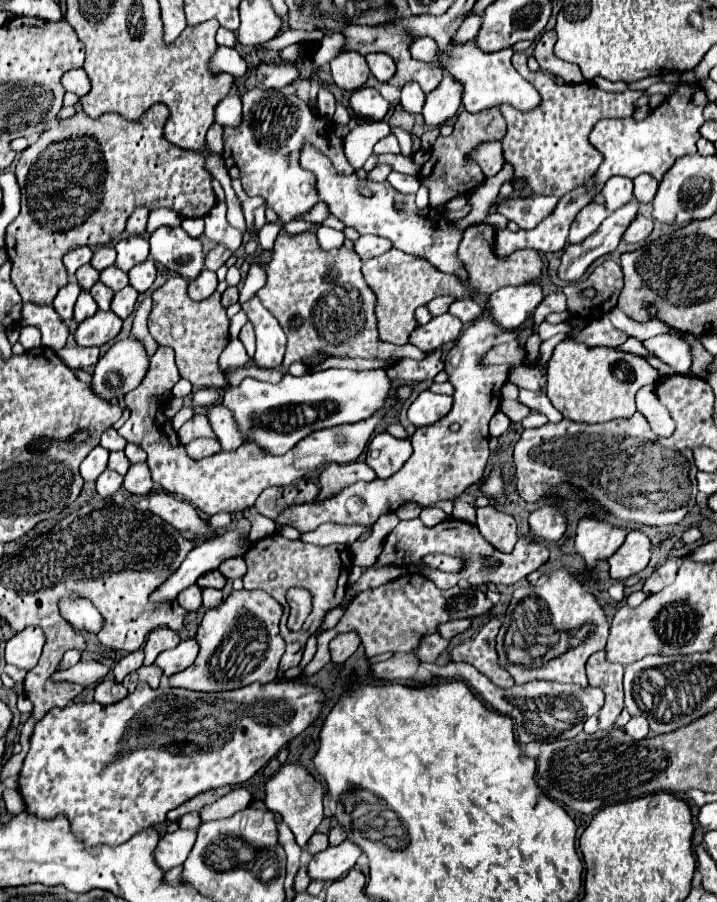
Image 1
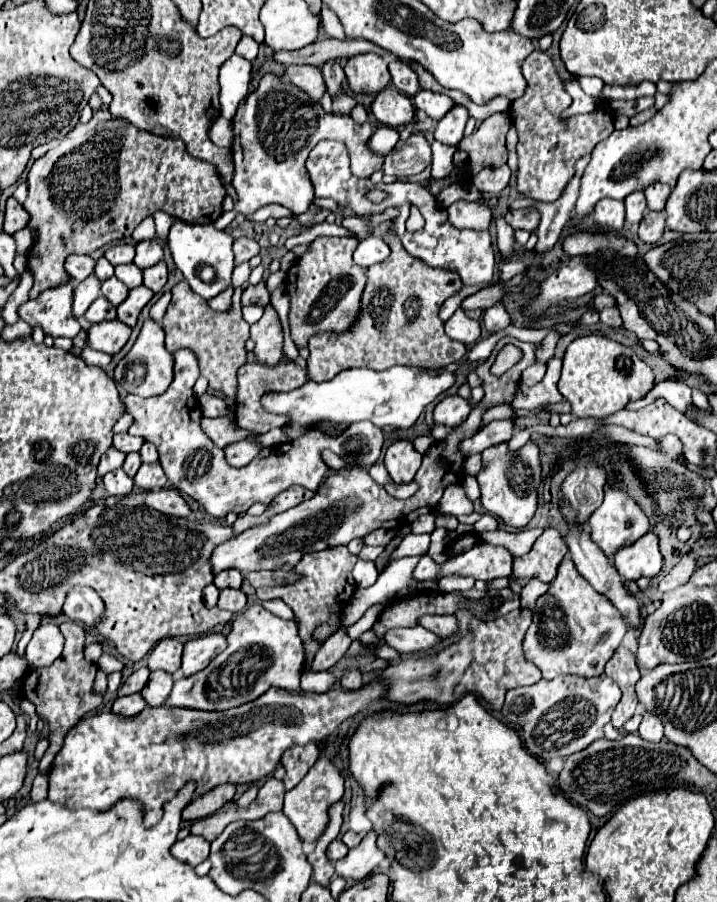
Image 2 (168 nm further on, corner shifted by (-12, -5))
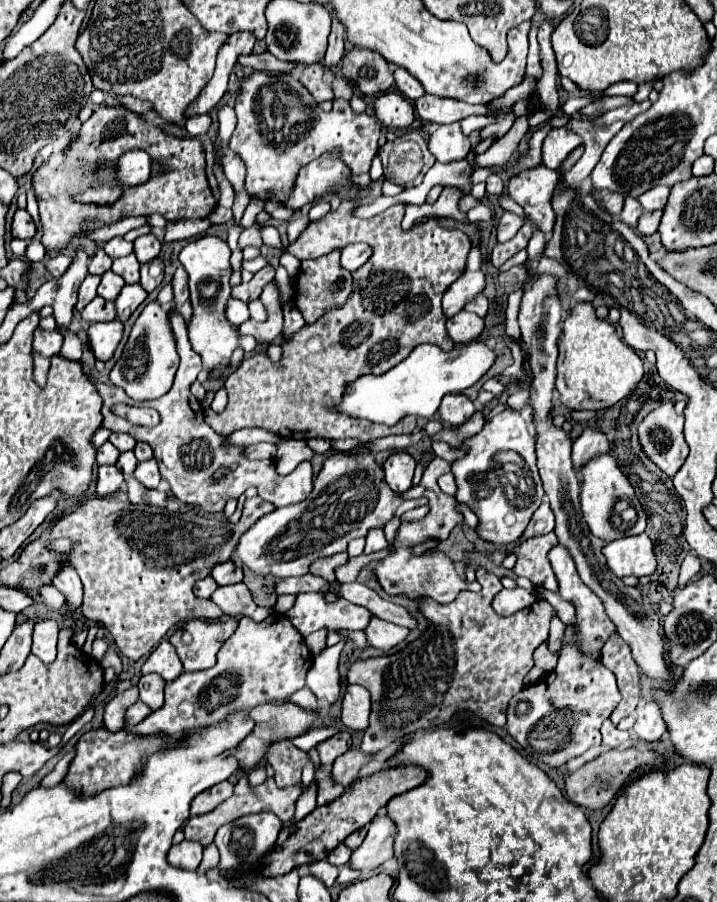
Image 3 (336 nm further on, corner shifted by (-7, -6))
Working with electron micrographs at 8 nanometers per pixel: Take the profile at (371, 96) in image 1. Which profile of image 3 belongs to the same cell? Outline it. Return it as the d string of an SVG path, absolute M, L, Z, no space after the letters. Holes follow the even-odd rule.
M389 91L375 99L375 117L385 127L405 129L415 121L415 111L403 95Z

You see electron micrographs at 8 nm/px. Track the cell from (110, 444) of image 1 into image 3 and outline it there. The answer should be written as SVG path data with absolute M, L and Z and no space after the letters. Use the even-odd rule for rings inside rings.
M111 433L109 441L119 449L119 451L131 451L135 447L135 439L127 433Z

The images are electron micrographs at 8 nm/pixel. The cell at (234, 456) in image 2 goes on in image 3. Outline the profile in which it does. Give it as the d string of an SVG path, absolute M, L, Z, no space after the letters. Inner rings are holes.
M257 443L247 447L247 457L251 459L275 459L277 455L277 445L271 443Z

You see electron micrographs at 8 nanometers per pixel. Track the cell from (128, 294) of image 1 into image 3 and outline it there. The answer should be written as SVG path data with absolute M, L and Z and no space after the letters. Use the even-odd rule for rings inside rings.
M133 283L133 285L125 285L123 291L119 293L115 305L117 305L117 317L121 321L127 321L129 315L145 301L147 291L141 287L141 283Z

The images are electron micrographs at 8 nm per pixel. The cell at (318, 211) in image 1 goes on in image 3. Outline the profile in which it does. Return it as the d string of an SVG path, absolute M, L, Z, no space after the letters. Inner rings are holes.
M215 207L215 211L209 215L209 219L211 219L211 223L213 225L217 225L217 223L229 223L231 219L233 219L233 213L231 213L231 209L225 209L225 207Z

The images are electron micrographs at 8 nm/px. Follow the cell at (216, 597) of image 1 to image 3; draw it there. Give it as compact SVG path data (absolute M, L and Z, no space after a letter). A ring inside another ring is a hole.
M235 583L235 585L225 585L225 587L217 587L215 593L211 595L211 601L215 605L221 607L221 611L225 615L231 617L241 617L247 615L253 621L263 621L267 619L271 613L275 613L273 609L265 609L265 607L257 607L251 599L251 593L247 589L245 583Z

